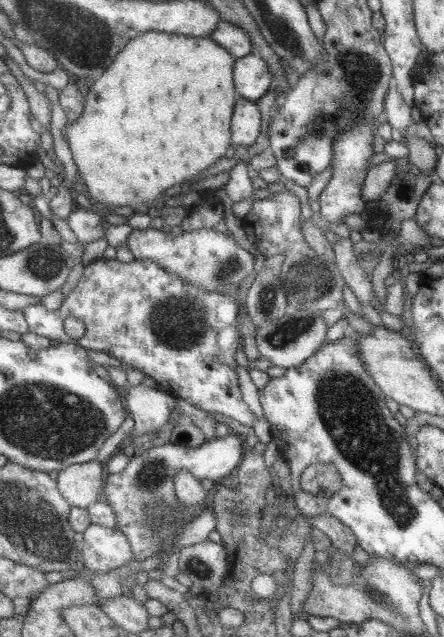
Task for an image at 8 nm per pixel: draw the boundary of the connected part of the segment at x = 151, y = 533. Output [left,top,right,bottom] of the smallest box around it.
[101,434,244,561]

